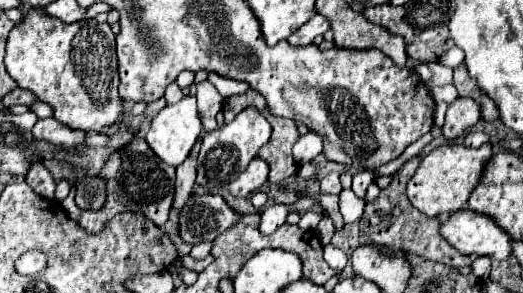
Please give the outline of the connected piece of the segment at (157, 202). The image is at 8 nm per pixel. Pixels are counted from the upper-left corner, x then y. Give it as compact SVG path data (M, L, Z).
M134 138L124 150L114 152L106 166L102 168L100 178L108 182L108 200L102 210L80 210L74 202L74 190L70 196L62 202L62 208L66 214L80 224L86 232L98 234L106 222L120 214L120 212L142 212L146 218L150 218L156 226L162 226L164 220L168 220L168 212L172 208L172 196L174 196L174 168L168 164L162 164L156 154L150 150L144 138Z

